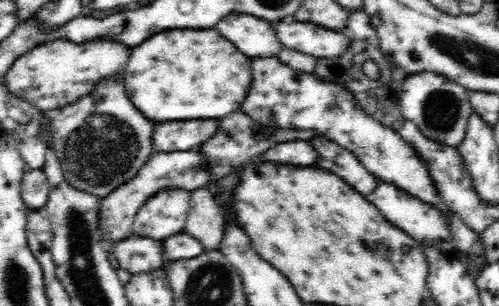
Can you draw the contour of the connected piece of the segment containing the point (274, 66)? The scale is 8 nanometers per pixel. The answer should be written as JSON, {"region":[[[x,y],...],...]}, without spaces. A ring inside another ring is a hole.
{"region":[[[277,56],[253,58],[253,87],[243,113],[253,121],[272,129],[313,129],[317,135],[335,140],[341,147],[353,152],[363,167],[379,180],[396,185],[406,194],[433,204],[447,214],[453,230],[453,248],[460,256],[471,257],[480,252],[479,233],[469,229],[438,197],[425,162],[391,126],[384,126],[358,105],[357,98],[341,83],[319,79],[313,73],[296,70]]]}

